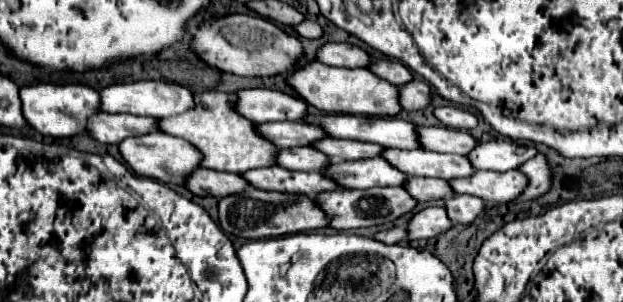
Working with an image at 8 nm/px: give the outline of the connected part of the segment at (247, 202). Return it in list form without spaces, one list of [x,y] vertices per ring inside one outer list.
[[[245,188],[241,194],[225,196],[219,200],[219,222],[225,232],[257,240],[257,238],[269,238],[269,236],[283,236],[283,234],[295,234],[295,232],[307,232],[315,228],[325,228],[331,224],[331,216],[315,204],[313,198],[303,194],[287,194],[287,192],[263,192],[259,188]]]

